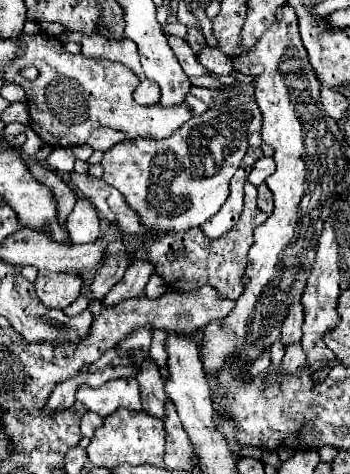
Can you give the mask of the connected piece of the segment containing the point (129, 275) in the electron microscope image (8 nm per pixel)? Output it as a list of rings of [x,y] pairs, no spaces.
[[[134,259],[134,263],[126,269],[122,281],[118,285],[114,285],[114,289],[102,299],[104,307],[114,307],[116,303],[130,299],[130,297],[142,297],[144,295],[144,287],[146,281],[152,275],[152,263],[150,261],[140,261]]]

